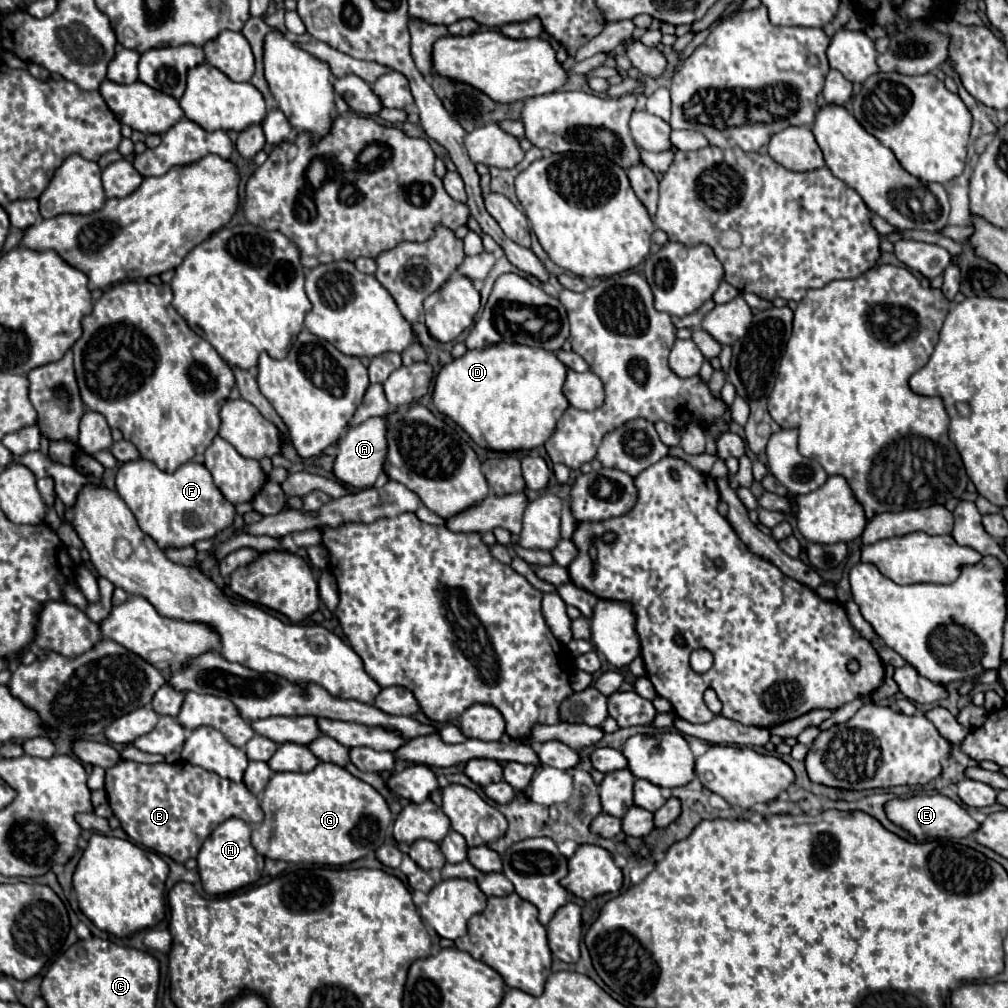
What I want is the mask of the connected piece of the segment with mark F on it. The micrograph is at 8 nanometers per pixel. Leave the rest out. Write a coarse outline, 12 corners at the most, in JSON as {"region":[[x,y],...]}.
{"region":[[123,463],[117,493],[161,549],[227,529],[205,465]]}

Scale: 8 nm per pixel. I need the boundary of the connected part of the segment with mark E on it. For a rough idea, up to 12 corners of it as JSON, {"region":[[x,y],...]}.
{"region":[[943,795],[891,799],[891,823],[919,841],[969,837],[977,821]]}

